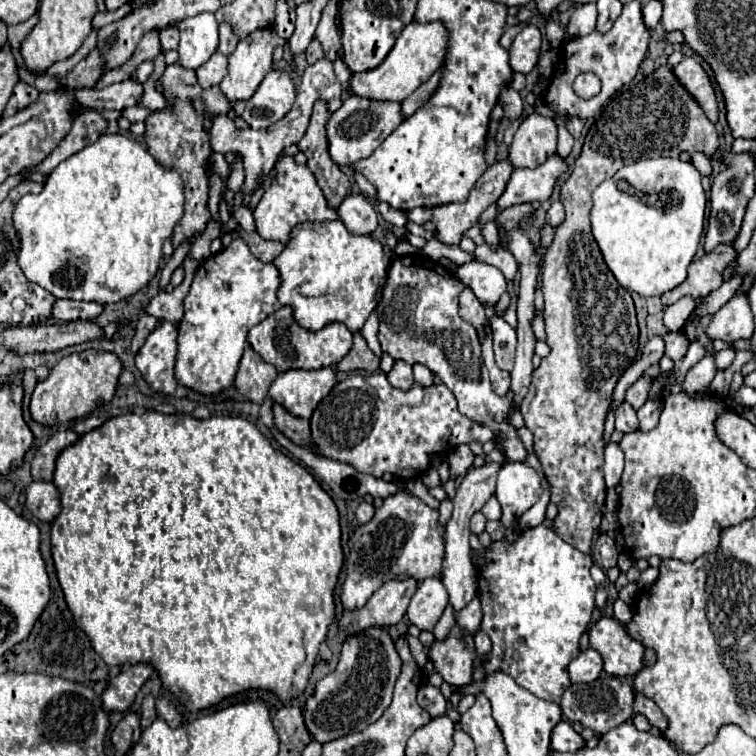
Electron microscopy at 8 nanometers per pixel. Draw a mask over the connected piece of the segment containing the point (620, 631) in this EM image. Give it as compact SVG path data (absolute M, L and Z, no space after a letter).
M602 616L590 628L590 646L604 658L604 670L610 676L636 676L644 668L644 646L632 640L626 628L614 618Z

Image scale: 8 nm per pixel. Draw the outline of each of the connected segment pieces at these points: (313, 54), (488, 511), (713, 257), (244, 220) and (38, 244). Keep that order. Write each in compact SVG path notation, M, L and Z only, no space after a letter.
M312 40L312 44L308 46L308 50L306 50L304 54L306 54L306 60L308 60L308 64L314 64L316 60L320 60L320 58L324 56L324 52L322 52L322 46L320 46L320 42L318 42L318 40Z
M494 496L482 506L482 514L484 514L488 520L498 520L498 518L500 518L500 504L498 504L498 500L496 500Z
M734 244L716 246L714 250L704 252L702 258L694 260L688 266L686 282L682 282L682 286L676 286L674 290L666 292L662 296L662 302L666 306L670 306L682 296L694 296L694 298L708 296L712 290L722 286L722 274L728 268L728 264L732 260L736 260L736 256L738 256L738 252L736 252Z
M243 206L234 208L234 210L232 210L232 216L238 220L239 225L241 225L241 228L246 232L256 231L253 212L250 209Z
M104 133L94 144L60 162L40 194L28 194L16 204L12 224L20 236L18 264L28 280L46 288L54 298L118 302L136 294L156 276L162 244L172 236L182 210L184 192L178 172L162 168L133 137Z

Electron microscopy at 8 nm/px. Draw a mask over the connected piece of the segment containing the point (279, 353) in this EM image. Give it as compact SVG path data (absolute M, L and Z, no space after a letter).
M282 306L280 310L270 314L266 320L258 322L248 332L248 342L266 362L274 364L278 372L286 372L290 368L316 370L316 368L338 364L352 350L352 332L340 322L328 324L318 332L304 330L296 324L292 310L288 306Z

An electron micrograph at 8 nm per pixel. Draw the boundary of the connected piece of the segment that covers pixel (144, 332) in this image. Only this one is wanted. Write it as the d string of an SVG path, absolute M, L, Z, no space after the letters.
M140 314L140 318L136 320L136 334L132 338L132 352L136 354L140 350L140 346L144 344L146 336L156 328L156 318L150 316L150 314Z

